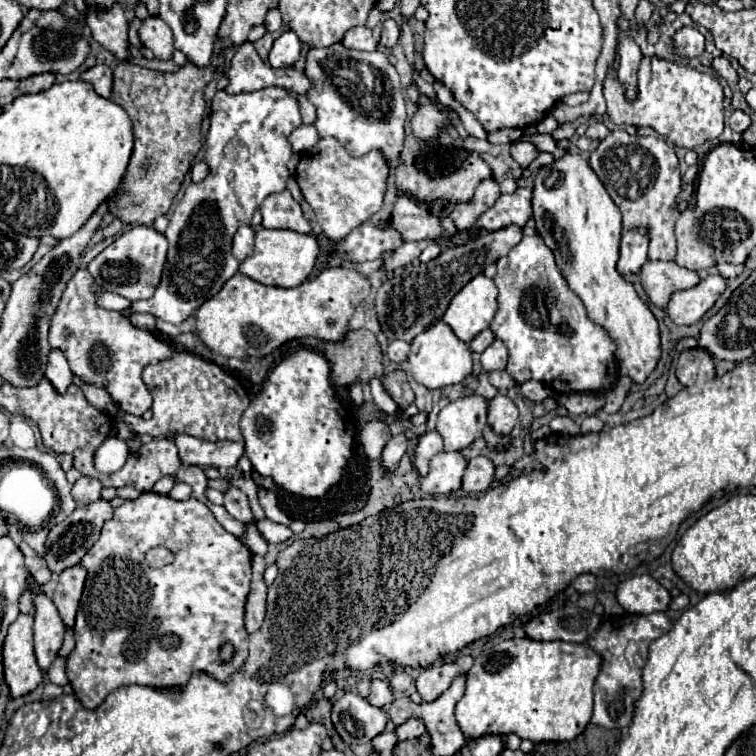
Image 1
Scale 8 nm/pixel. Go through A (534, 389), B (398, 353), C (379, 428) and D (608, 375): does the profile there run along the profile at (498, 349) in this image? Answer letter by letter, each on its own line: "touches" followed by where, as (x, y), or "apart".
A: apart
B: apart
C: apart
D: touches (507, 350)

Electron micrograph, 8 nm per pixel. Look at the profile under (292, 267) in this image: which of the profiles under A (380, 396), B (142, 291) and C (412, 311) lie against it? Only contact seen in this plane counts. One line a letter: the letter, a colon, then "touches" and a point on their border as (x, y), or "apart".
A: apart
B: apart
C: apart

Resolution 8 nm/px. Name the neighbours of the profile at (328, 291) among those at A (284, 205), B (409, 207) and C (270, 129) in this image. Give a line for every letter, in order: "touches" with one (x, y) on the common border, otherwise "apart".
A: apart
B: apart
C: touches (215, 294)

